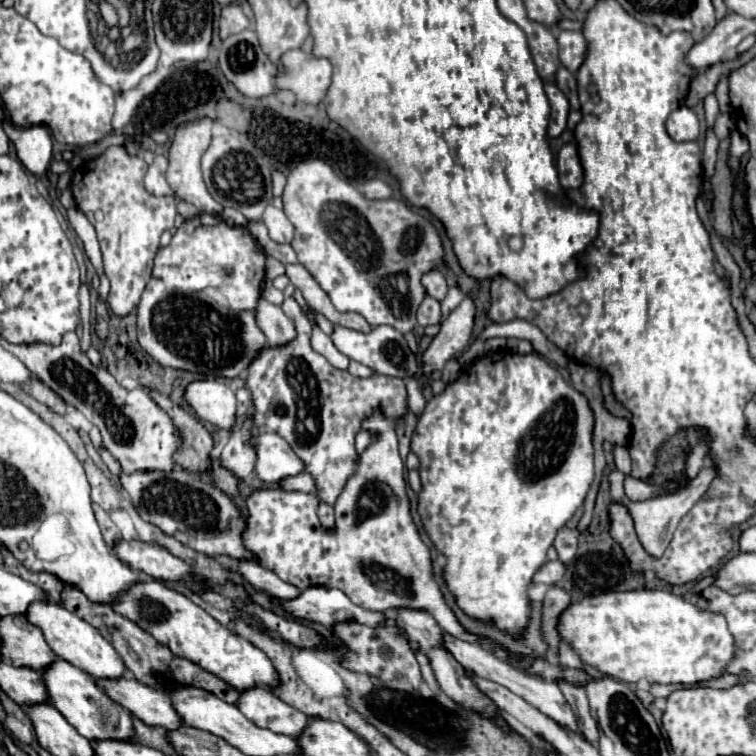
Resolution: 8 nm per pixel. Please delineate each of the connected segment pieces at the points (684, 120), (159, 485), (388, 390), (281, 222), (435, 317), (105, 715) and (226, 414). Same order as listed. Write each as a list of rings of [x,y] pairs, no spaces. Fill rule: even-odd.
[[[679,107],[679,111],[673,111],[667,119],[667,133],[671,139],[683,143],[683,141],[695,141],[699,137],[699,119],[689,107]]]
[[[105,447],[99,449],[99,455],[101,455],[103,463],[109,467],[109,471],[125,487],[125,491],[131,497],[133,507],[139,511],[139,515],[145,521],[157,525],[163,533],[173,535],[183,545],[187,545],[199,553],[205,553],[209,557],[227,555],[237,561],[257,561],[255,553],[243,545],[243,533],[247,529],[247,515],[221,489],[207,483],[199,475],[187,473],[183,469],[177,469],[171,473],[125,475],[121,471],[119,463],[113,459],[113,455]]]
[[[289,297],[281,309],[295,321],[299,337],[287,349],[263,349],[251,363],[247,385],[253,395],[255,421],[259,421],[259,427],[265,425],[287,439],[291,449],[307,461],[307,473],[315,477],[321,501],[333,505],[347,479],[355,473],[355,435],[361,429],[361,421],[375,407],[391,409],[391,419],[401,417],[407,405],[405,383],[403,379],[379,373],[361,379],[349,371],[335,369],[323,355],[311,349],[311,323],[301,313],[297,301]]]
[[[269,205],[269,207],[265,209],[263,223],[267,225],[269,237],[271,237],[273,241],[277,241],[277,243],[281,243],[281,245],[293,241],[295,227],[291,225],[291,221],[287,219],[287,215],[285,215],[281,209],[275,209],[273,205]]]
[[[425,297],[417,309],[417,323],[427,327],[427,325],[437,325],[441,319],[441,311],[439,311],[439,301],[433,297]]]
[[[59,659],[47,673],[43,673],[43,679],[47,681],[47,689],[51,689],[51,697],[55,697],[55,709],[89,741],[133,741],[135,727],[131,721],[131,711],[113,701],[89,675],[81,669],[75,669],[73,665],[67,665],[67,661]]]
[[[195,381],[187,387],[187,403],[199,415],[199,419],[217,425],[223,431],[231,431],[237,421],[235,393],[221,381]]]

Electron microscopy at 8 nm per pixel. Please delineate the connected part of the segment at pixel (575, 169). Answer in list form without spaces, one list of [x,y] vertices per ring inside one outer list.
[[[573,143],[561,147],[557,155],[557,167],[559,167],[561,185],[565,189],[579,189],[583,185],[583,167],[581,167],[577,147]]]

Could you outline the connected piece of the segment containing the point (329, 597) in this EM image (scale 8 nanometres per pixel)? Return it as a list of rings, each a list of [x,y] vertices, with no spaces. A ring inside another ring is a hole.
[[[309,587],[303,591],[301,597],[293,601],[285,601],[283,607],[299,619],[317,621],[321,625],[337,625],[347,621],[357,621],[369,627],[381,627],[387,623],[385,611],[369,611],[363,609],[339,591],[339,589],[325,589],[325,587]]]

